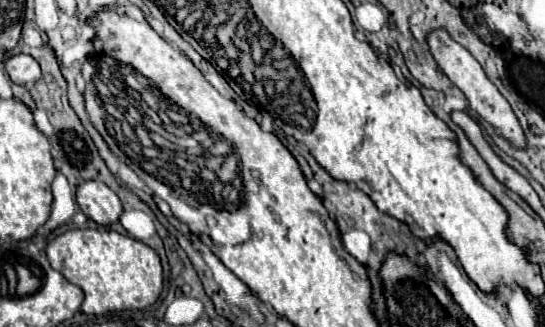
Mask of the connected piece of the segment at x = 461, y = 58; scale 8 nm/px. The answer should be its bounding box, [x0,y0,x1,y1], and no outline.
[427,28,525,148]

